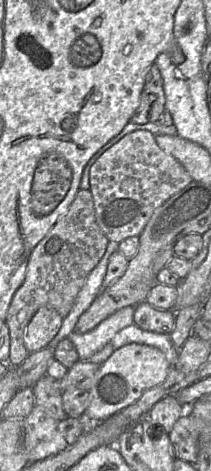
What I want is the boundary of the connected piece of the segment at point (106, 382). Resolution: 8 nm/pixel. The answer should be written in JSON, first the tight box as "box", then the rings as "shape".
{"box":[84,343,171,423],"shape":[[[130,343],[117,350],[100,365],[90,390],[90,404],[84,418],[88,423],[103,421],[138,401],[144,392],[163,383],[171,365],[159,349]]]}

